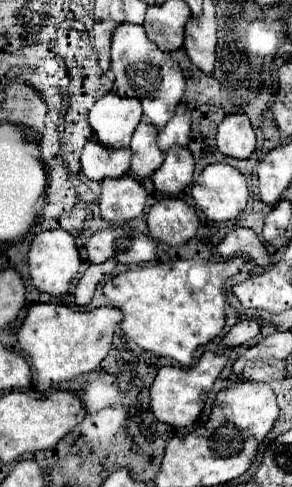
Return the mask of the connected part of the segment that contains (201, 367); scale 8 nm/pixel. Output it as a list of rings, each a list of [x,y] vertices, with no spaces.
[[[205,351],[203,357],[193,365],[193,367],[173,367],[173,365],[165,365],[157,371],[157,377],[151,385],[151,409],[155,413],[155,417],[161,423],[173,425],[173,427],[191,427],[203,413],[203,393],[209,393],[213,389],[215,379],[219,377],[219,373],[223,371],[227,363],[225,355],[215,355],[211,351]]]

